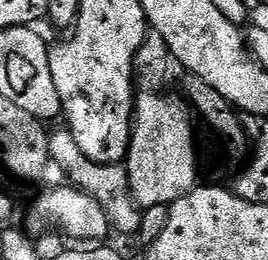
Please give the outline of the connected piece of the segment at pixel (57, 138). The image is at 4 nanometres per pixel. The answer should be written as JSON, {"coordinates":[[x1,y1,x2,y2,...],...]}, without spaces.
{"coordinates":[[68,129,50,135,49,153,51,162,69,177,73,186,92,196,110,214,115,232,135,236,142,225,143,212,129,193,126,170,121,164,100,164,86,157,75,143,74,135]]}

